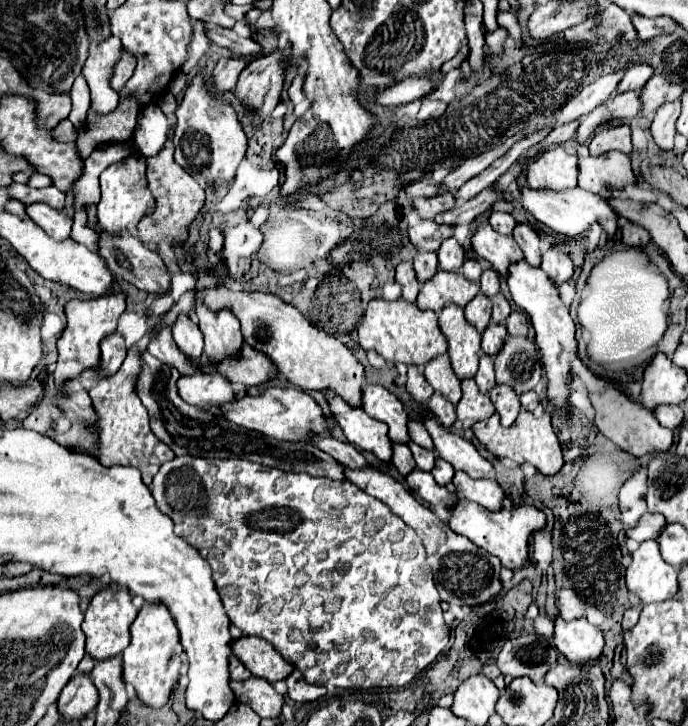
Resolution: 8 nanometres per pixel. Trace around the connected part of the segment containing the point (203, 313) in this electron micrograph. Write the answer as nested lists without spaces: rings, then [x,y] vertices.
[[[199,303],[195,315],[205,337],[207,363],[219,365],[219,361],[225,361],[227,357],[241,351],[243,335],[239,331],[239,321],[231,317],[229,311],[213,313],[203,303]]]

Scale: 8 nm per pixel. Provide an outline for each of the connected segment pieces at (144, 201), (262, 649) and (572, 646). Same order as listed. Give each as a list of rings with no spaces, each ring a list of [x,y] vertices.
[[[131,155],[125,161],[113,163],[101,173],[101,201],[97,205],[97,219],[105,233],[121,235],[123,231],[137,225],[137,221],[143,219],[147,213],[151,213],[151,209],[155,209],[155,201],[151,191],[147,189],[143,155]]]
[[[259,637],[233,639],[231,651],[255,677],[265,677],[269,683],[285,679],[295,669],[267,641]]]
[[[585,617],[563,621],[555,619],[555,645],[571,663],[587,663],[603,653],[605,639],[601,629],[591,625]]]

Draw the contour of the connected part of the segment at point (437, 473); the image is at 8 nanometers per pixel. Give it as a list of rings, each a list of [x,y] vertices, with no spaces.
[[[441,457],[435,461],[435,467],[433,467],[433,471],[431,471],[431,475],[435,477],[435,481],[439,483],[439,485],[447,485],[447,483],[451,483],[451,477],[453,477],[453,467],[447,463],[447,461],[443,461]]]

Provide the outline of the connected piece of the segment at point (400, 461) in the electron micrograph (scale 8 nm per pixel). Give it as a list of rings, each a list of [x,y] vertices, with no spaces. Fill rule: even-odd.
[[[393,443],[393,459],[391,463],[397,467],[397,471],[401,475],[407,475],[411,473],[411,469],[415,469],[415,461],[411,457],[411,451],[407,445],[401,445],[401,443]]]

